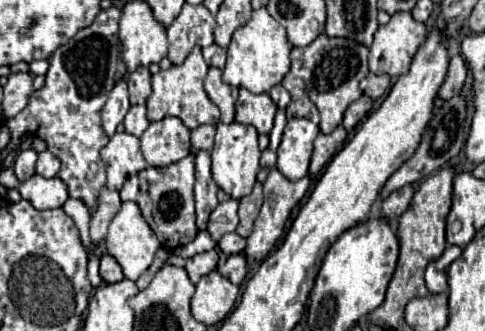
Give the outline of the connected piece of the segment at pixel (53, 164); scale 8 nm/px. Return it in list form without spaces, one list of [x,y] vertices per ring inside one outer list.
[[[44,150],[44,152],[38,154],[36,174],[44,176],[44,178],[54,178],[58,170],[60,170],[60,160],[56,156],[52,156],[48,150]]]

